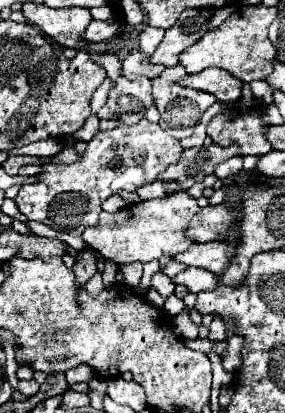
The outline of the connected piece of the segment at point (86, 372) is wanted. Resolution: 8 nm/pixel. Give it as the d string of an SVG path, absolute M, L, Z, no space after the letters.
M78 365L78 367L72 367L66 371L66 381L68 385L76 385L76 383L82 383L82 381L90 381L94 377L92 369L88 369L88 365Z

